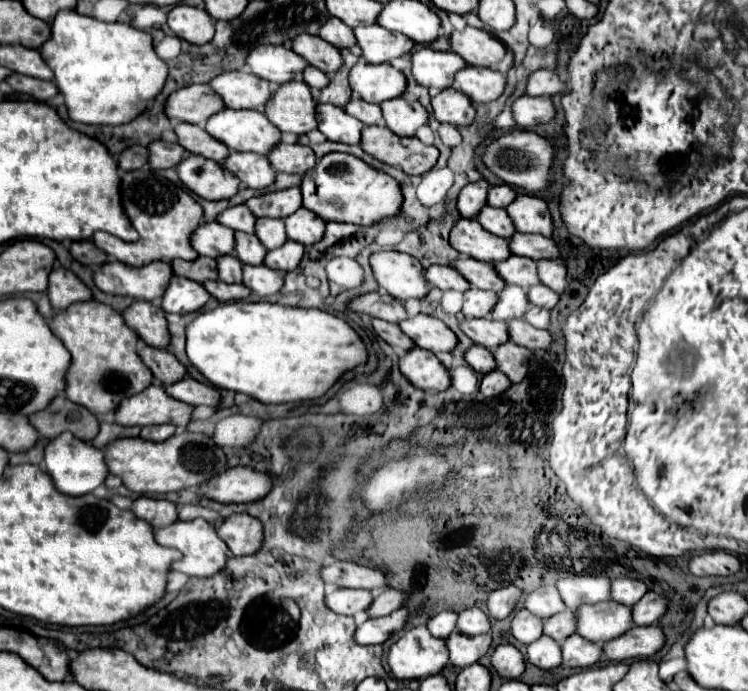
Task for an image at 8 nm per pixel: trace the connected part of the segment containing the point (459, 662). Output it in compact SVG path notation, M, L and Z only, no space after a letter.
M452 632L450 638L446 640L448 650L450 650L450 662L454 666L470 666L478 662L492 644L492 634L480 634L480 636L466 636L460 632Z

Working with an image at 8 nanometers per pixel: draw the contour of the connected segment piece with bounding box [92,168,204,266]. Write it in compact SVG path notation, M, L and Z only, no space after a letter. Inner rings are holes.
M140 168L140 170L122 174L120 192L122 192L124 210L132 226L138 230L140 240L124 242L122 238L116 238L108 232L96 232L92 240L100 250L104 250L114 260L130 264L130 266L144 266L154 260L172 262L176 258L182 258L182 260L198 258L198 252L192 248L192 232L196 232L196 228L200 226L204 210L194 200L194 196L190 196L188 190L156 174L150 168Z

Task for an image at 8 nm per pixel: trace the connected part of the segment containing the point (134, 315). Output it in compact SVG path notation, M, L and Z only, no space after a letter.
M134 302L124 310L122 316L126 324L134 328L148 346L166 348L170 344L166 312L154 302Z

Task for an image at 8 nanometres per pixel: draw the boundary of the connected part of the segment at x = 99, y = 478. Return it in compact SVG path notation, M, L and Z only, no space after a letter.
M64 432L62 436L58 436L54 442L50 442L46 446L44 466L46 466L46 472L52 476L56 488L62 494L68 494L68 496L90 494L98 486L102 486L104 480L108 478L106 462L102 460L102 450L98 450L92 444L86 444L86 442L78 440L76 436L70 436L70 432Z

